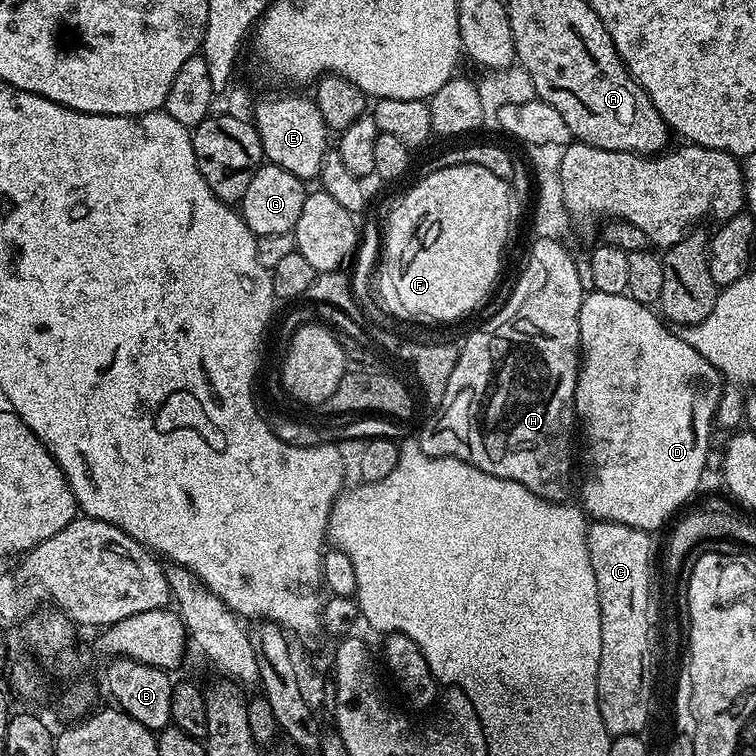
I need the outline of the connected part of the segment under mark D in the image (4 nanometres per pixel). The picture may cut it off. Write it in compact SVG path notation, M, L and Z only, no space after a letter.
M592 290L584 297L580 311L582 359L576 379L576 415L582 421L582 436L584 432L592 459L592 469L584 480L582 508L593 521L609 520L655 533L655 528L667 525L689 503L687 500L695 494L704 476L708 439L726 384L720 371L687 344L683 335L675 336L671 330L649 305L640 304L633 296Z

